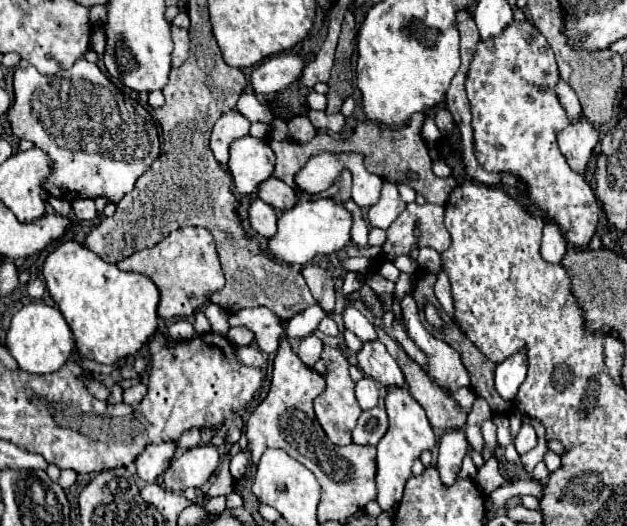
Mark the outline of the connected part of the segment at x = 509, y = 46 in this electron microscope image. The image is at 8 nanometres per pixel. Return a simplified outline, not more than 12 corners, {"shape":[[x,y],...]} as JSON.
{"shape":[[513,21],[467,73],[475,157],[585,249],[599,205],[557,147],[547,39]]}

